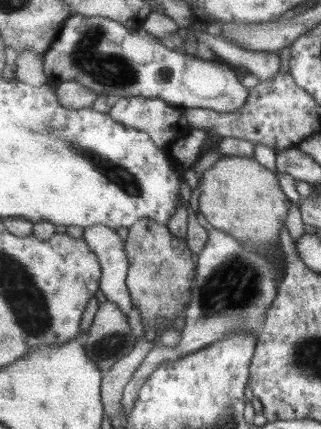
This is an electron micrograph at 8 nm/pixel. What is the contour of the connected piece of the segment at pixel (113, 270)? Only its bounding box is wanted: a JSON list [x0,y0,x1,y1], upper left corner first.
[83,225,144,342]

